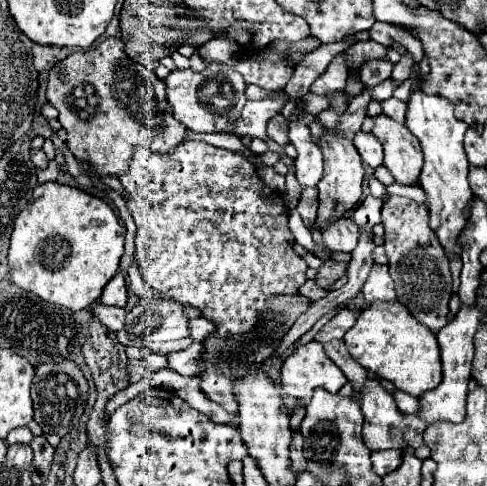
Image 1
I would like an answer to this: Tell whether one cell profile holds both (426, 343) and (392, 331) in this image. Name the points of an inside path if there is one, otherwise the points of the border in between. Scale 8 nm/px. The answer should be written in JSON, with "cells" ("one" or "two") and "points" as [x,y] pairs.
{"cells":"one","points":[[411,337]]}

